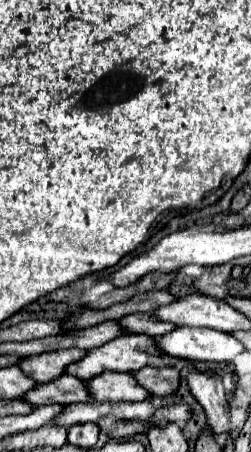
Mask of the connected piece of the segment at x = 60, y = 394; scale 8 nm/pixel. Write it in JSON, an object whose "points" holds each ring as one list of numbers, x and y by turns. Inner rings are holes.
{"points":[[62,374,50,382,36,384,32,390,28,390,20,400,40,406,40,404,74,404,74,402,88,402,88,390,86,384,80,378]]}

